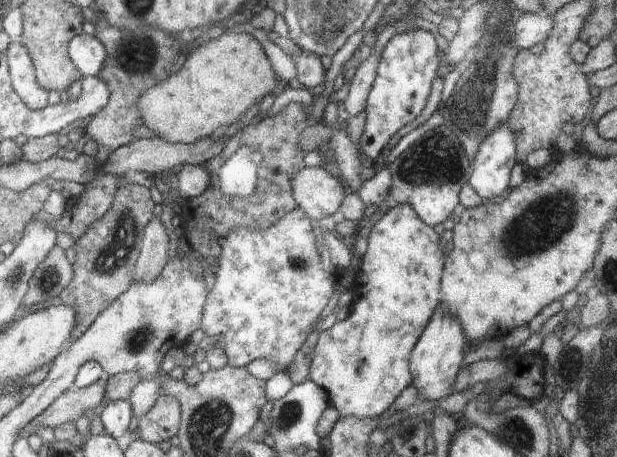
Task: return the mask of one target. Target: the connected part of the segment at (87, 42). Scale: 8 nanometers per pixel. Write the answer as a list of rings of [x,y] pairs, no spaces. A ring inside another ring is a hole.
[[[81,33],[71,40],[68,48],[69,56],[84,74],[84,77],[95,77],[103,68],[107,58],[104,44],[95,36]]]

